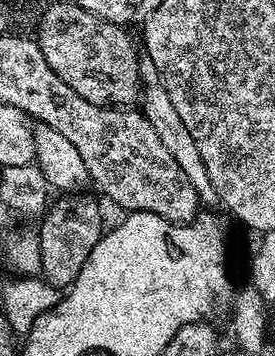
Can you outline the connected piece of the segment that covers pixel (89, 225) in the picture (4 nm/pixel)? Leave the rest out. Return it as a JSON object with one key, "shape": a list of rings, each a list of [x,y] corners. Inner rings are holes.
{"shape":[[[66,194],[47,207],[41,217],[42,229],[37,229],[36,235],[42,246],[41,275],[51,286],[69,286],[80,274],[84,262],[88,262],[88,254],[96,250],[96,242],[104,234],[102,228],[102,212],[98,204],[86,194]]]}

